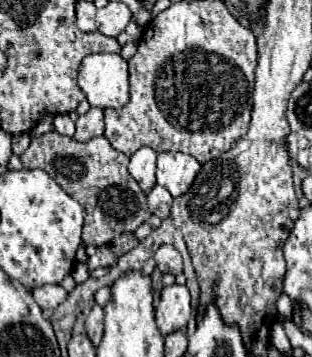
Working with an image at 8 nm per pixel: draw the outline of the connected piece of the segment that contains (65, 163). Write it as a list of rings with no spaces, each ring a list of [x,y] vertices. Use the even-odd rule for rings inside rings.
[[[55,130],[33,136],[31,146],[21,156],[25,170],[45,170],[71,198],[75,198],[85,210],[85,226],[81,246],[107,246],[123,232],[135,232],[135,228],[149,220],[151,212],[139,184],[127,172],[129,158],[117,152],[105,136],[91,138],[89,142],[77,142]]]

